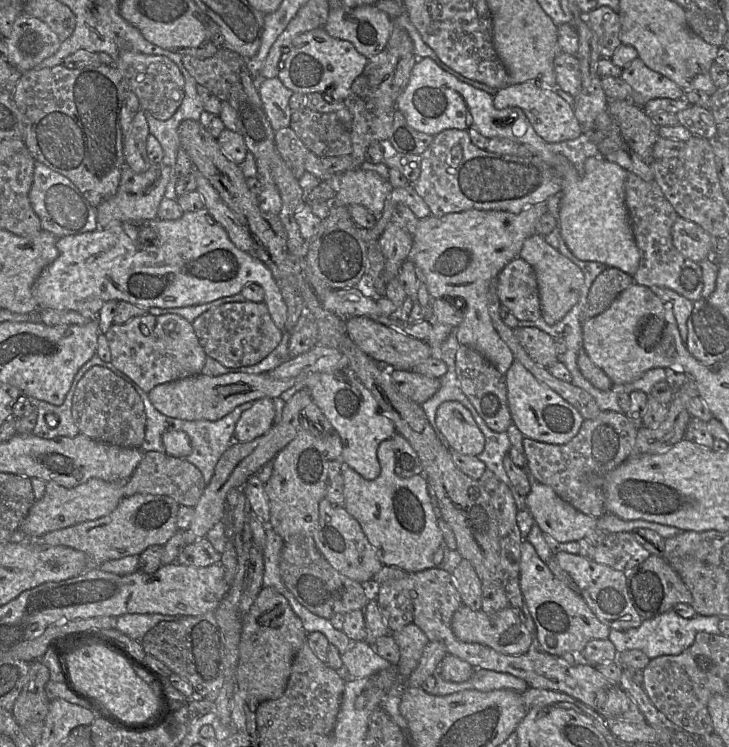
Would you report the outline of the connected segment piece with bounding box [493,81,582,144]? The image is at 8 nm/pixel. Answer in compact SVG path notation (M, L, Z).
M527 81L521 84L509 84L496 92L493 96L493 105L498 110L509 107L521 108L535 132L549 144L574 140L582 135L573 106L555 91L539 82Z

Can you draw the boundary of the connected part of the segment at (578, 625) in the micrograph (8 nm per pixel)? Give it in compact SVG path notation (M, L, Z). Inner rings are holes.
M527 540L521 545L520 588L535 623L535 638L544 652L556 657L565 652L582 653L589 641L609 638L611 628L596 617L579 592L554 576Z

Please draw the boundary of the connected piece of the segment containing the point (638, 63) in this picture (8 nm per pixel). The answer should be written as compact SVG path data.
M640 58L634 59L623 68L620 77L630 88L630 100L641 108L652 99L684 98L681 87L662 74L651 70Z

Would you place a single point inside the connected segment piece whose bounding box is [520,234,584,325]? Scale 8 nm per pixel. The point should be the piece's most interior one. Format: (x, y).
(559, 280)

